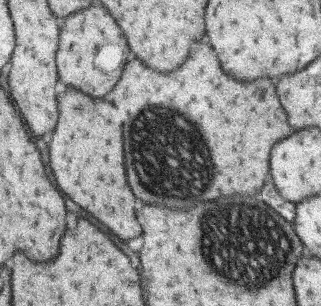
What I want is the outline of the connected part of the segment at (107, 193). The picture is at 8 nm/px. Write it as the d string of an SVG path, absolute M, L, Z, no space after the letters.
M68 87L68 91L58 97L58 107L60 119L52 135L48 155L56 185L120 239L138 237L142 229L134 215L136 199L126 181L122 145L124 119L118 115L118 109L106 99L88 99L84 93L72 87Z

